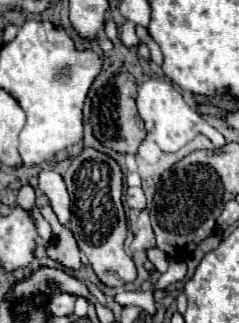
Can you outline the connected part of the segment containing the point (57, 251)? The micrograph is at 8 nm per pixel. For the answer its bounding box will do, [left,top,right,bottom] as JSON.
[40,205,82,271]

